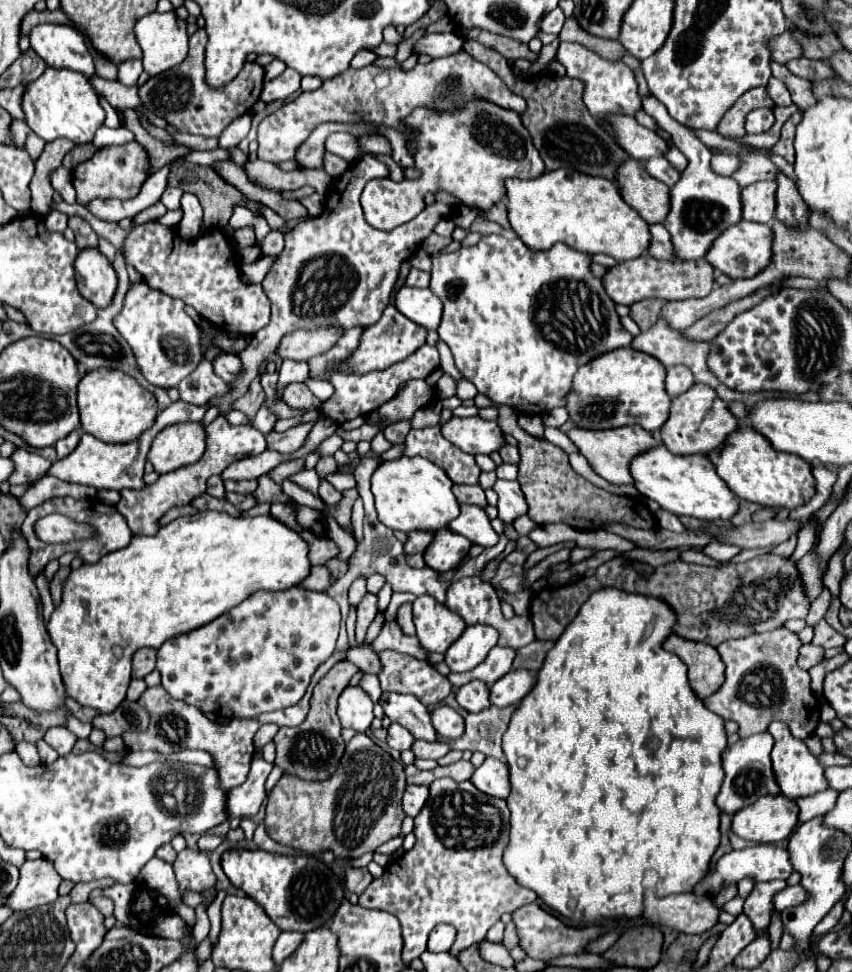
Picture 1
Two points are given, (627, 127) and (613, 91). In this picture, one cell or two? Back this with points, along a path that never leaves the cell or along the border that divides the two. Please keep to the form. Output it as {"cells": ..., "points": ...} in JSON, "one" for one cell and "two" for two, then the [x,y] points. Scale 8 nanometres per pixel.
{"cells":"two","points":[[604,125],[605,116],[608,115],[622,114],[634,116]]}

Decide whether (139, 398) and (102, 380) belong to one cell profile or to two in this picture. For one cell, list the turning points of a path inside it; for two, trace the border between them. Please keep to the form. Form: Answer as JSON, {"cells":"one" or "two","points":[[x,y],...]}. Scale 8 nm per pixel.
{"cells":"one","points":[[120,386]]}

